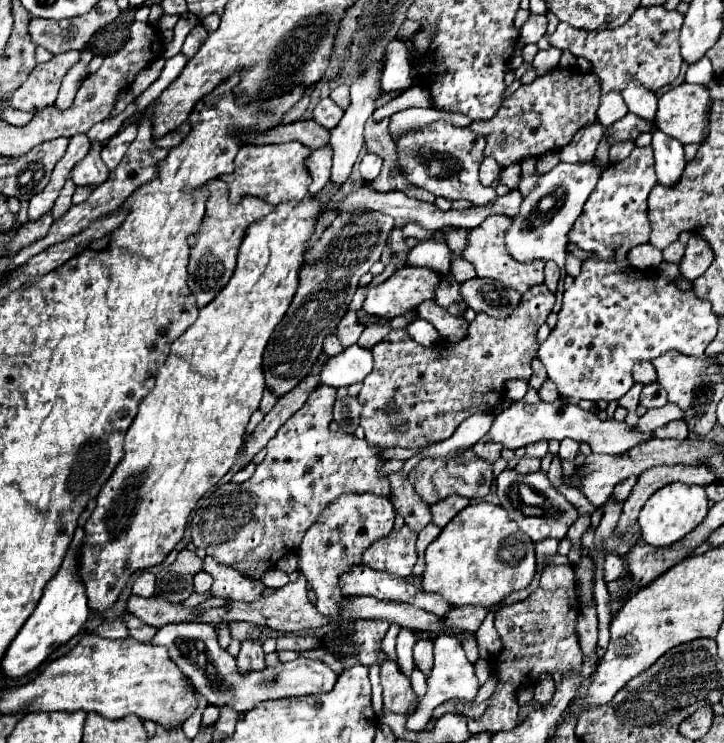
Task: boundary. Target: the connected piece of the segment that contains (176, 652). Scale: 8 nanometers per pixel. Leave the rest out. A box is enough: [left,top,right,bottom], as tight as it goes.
[152,624,338,714]

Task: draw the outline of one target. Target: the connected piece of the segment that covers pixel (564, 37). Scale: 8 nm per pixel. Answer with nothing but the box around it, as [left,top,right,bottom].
[550,6,684,92]

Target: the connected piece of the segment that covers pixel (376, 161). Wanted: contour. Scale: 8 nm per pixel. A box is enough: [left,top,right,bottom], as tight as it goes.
[358,154,382,182]

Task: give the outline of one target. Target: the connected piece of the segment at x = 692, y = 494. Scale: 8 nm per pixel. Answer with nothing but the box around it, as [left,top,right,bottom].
[638,482,708,546]

